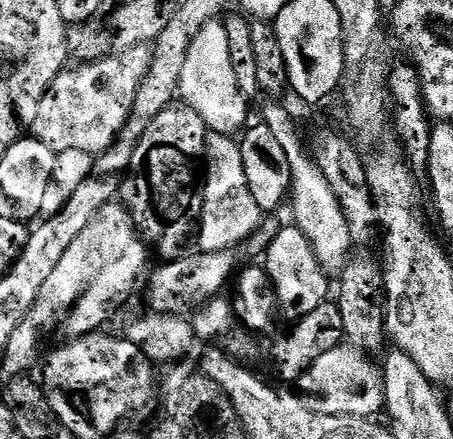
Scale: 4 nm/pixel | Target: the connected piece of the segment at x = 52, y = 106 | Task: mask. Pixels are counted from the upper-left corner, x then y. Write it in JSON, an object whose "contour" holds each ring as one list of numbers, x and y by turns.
{"contour":[[154,44,134,45,126,47,118,55,110,55,106,59,98,59,77,64,77,69,66,67,50,83,46,95,42,95,42,103,38,103,38,112,34,114,34,123,30,130,35,140,46,143,56,153,62,151,86,151,93,155,106,152,116,142,116,136,130,119,134,99,138,95,138,87,142,87,142,79,150,71,150,63,154,59]]}

